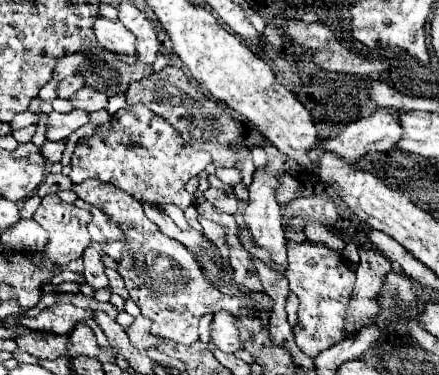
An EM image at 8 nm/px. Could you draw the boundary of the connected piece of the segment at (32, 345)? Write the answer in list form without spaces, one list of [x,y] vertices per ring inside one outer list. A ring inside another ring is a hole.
[[[29,334],[23,338],[17,338],[17,346],[19,350],[35,356],[35,358],[61,358],[65,356],[65,350],[69,348],[69,336],[37,336],[37,334]]]

